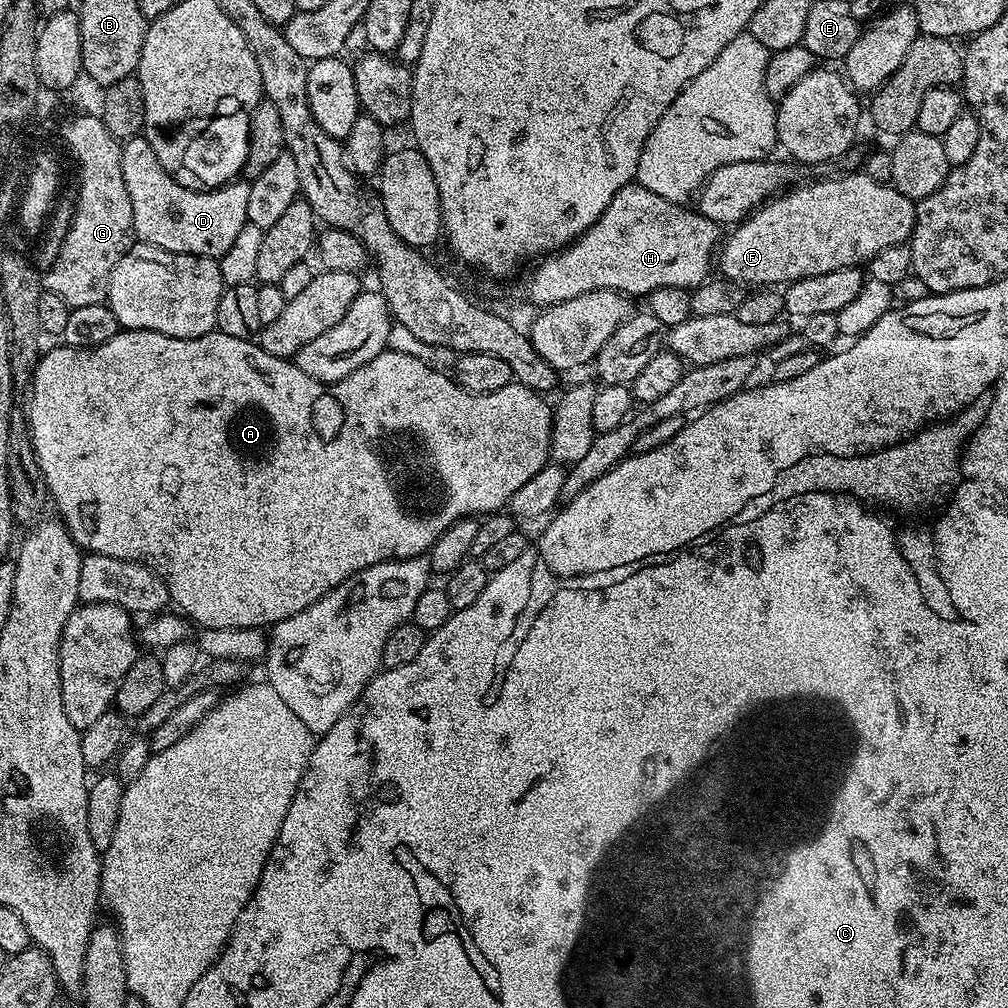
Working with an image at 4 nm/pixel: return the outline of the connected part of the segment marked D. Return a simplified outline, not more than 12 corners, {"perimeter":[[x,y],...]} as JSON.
{"perimeter":[[142,134],[123,141],[134,236],[219,258],[250,183],[182,186]]}

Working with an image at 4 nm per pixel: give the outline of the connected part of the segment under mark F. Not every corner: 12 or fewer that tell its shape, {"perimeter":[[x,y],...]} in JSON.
{"perimeter":[[863,170],[795,188],[727,233],[718,272],[787,286],[867,265],[915,203]]}

